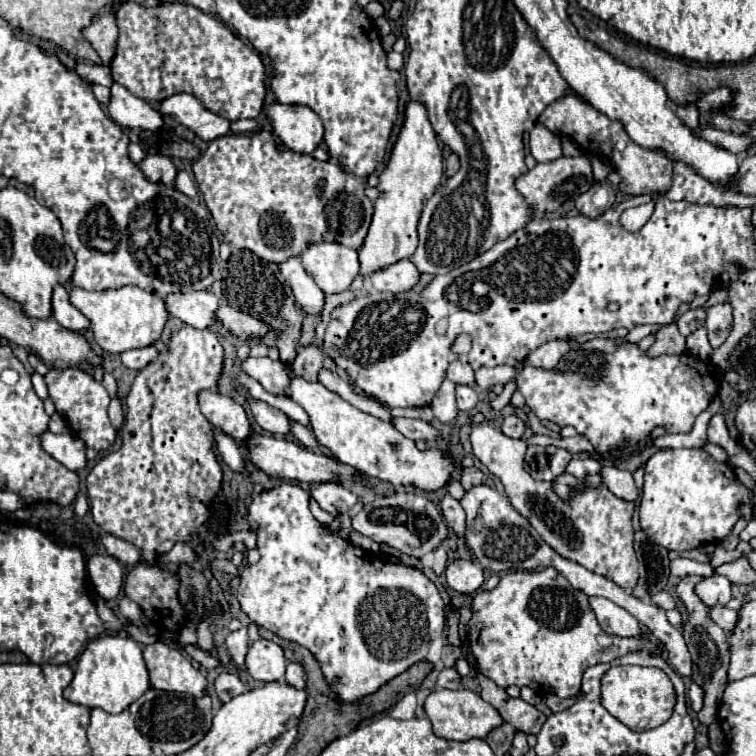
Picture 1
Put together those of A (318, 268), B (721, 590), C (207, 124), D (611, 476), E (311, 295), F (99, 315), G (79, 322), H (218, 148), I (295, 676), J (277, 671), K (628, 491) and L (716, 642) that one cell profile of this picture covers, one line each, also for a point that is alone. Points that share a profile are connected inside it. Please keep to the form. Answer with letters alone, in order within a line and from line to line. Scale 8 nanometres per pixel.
A
B
C
D K
E
F
G
H
I
J
L

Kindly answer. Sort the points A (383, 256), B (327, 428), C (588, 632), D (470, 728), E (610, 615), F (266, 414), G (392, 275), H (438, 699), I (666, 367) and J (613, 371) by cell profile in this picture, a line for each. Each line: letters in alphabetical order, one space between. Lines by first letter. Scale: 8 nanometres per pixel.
A
B
C
D H
E
F
G
I J

